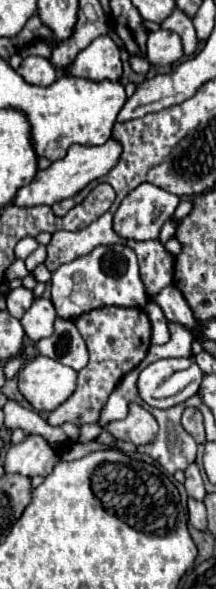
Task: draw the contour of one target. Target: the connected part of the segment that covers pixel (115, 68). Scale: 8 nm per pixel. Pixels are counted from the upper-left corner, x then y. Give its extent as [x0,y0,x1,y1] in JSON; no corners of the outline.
[63,36,121,80]

